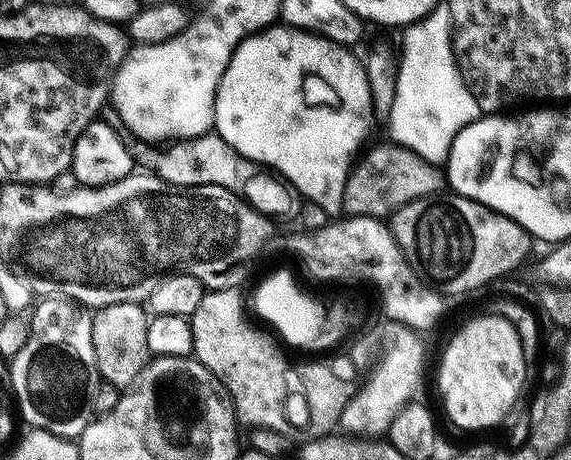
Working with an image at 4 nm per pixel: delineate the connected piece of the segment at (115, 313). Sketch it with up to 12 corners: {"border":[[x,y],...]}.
{"border":[[139,302],[92,311],[100,377],[128,388],[151,361]]}

